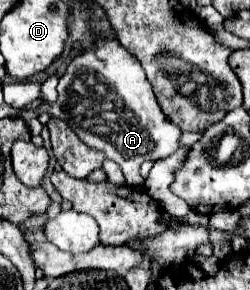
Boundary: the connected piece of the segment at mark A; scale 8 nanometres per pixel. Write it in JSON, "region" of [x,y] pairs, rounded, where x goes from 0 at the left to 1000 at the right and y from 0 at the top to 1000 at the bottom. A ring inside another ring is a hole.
{"region":[[[384,138],[320,193],[304,193],[272,221],[256,269],[232,283],[232,352],[216,366],[160,366],[160,379],[208,393],[208,407],[256,414],[352,510],[392,517],[424,545],[456,552],[488,579],[512,641],[560,641],[552,586],[576,552],[656,552],[720,503],[728,448],[704,441],[704,428],[648,386],[552,207],[520,193],[520,179],[464,138]]]}

